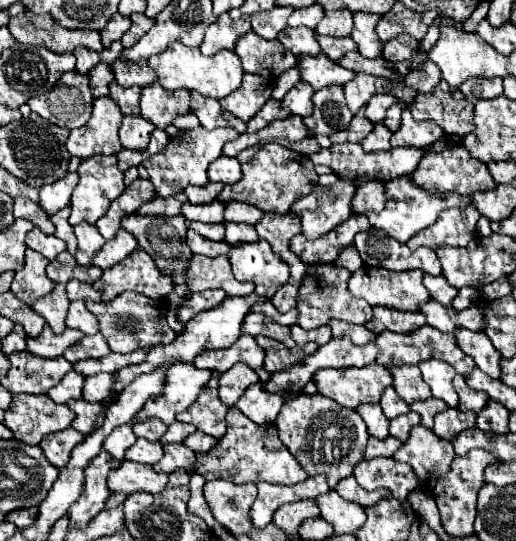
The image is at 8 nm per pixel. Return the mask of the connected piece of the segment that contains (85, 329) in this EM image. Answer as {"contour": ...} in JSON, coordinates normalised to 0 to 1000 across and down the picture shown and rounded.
{"contour":[[[138,556],[134,564],[134,579],[130,579],[130,590],[126,590],[126,601],[134,608],[153,608],[157,616],[165,619],[184,619],[192,612],[192,601],[188,601],[188,586],[180,586],[169,567],[165,567],[165,556]]]}

